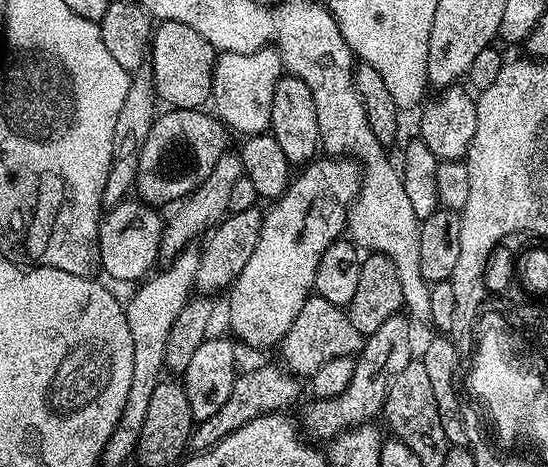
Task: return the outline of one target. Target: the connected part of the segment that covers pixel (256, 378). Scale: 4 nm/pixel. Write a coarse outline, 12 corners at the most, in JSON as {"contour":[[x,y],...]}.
{"contour":[[262,364],[237,377],[228,402],[197,421],[189,447],[205,450],[248,422],[286,412],[299,377]]}

